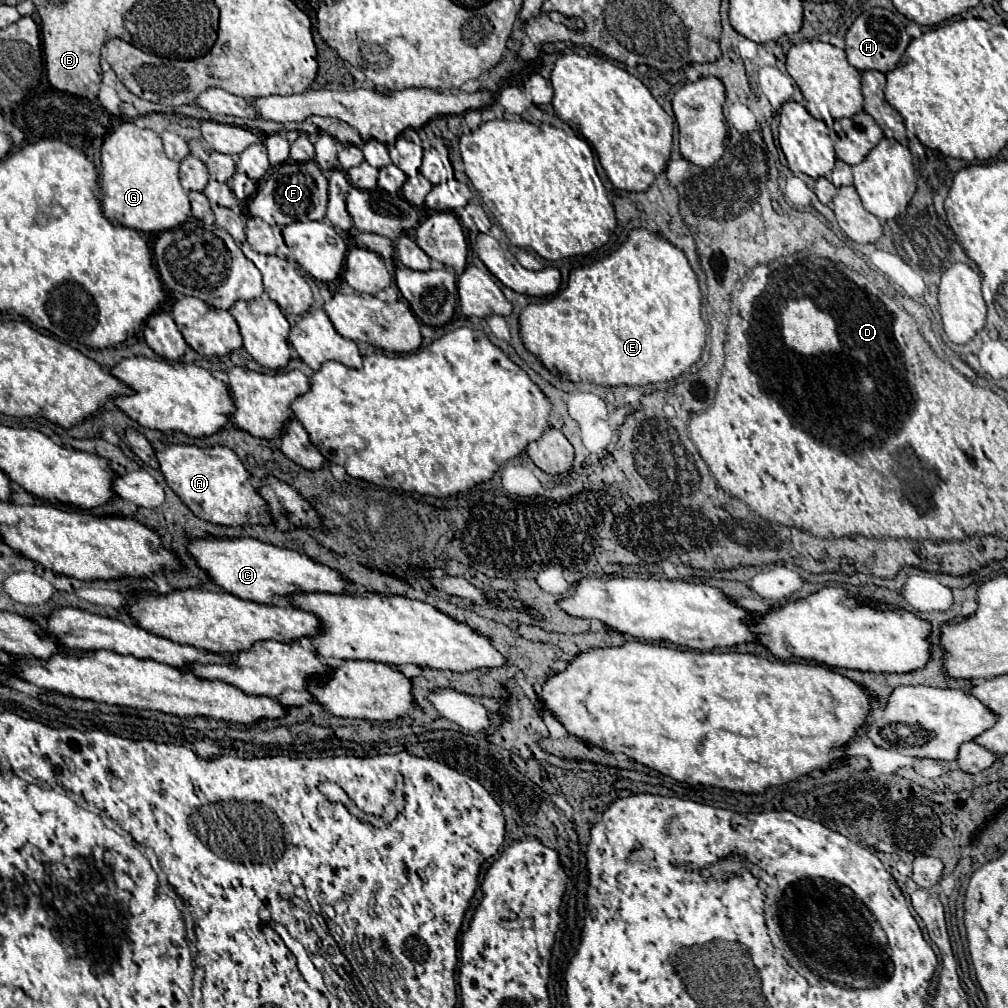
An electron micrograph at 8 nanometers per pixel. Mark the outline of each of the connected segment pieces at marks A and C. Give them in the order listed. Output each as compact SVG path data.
M168 444L164 446L164 450L156 452L156 458L166 478L166 484L198 518L224 526L270 524L268 506L264 504L264 500L260 500L256 488L250 482L250 474L244 470L240 458L230 448Z
M228 538L228 540L192 540L188 552L196 558L214 584L226 592L252 600L258 604L272 604L274 598L288 598L304 592L328 592L328 594L352 594L352 580L344 578L338 570L314 562L302 552L278 548L254 538Z

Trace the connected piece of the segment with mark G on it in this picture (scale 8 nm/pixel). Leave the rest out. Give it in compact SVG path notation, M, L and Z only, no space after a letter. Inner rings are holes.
M124 122L102 146L102 210L112 224L138 232L164 232L180 226L192 212L178 180L178 164L164 154L162 140L148 128Z

